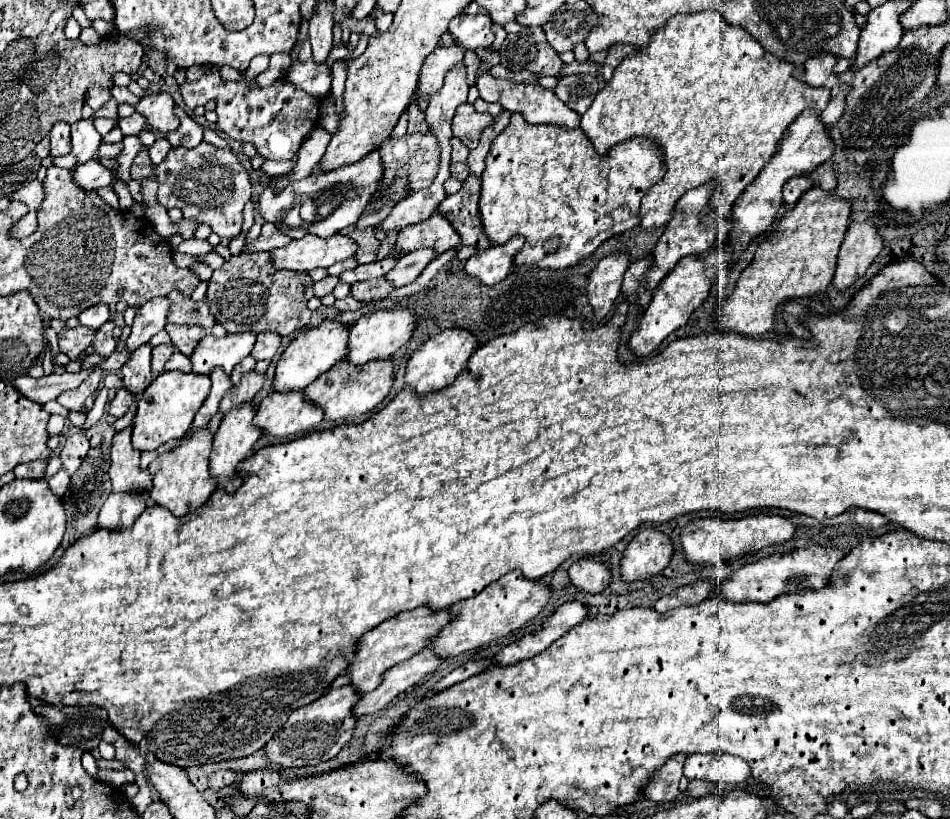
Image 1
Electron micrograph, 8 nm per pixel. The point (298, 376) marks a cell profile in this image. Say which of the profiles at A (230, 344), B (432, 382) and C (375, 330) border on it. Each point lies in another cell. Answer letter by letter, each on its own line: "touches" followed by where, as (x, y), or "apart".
A: apart
B: apart
C: touches (348, 342)

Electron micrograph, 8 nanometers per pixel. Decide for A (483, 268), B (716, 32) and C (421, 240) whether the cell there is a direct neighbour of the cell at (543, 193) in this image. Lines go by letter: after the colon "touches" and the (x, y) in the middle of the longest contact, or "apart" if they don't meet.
A: touches (518, 250)
B: touches (626, 140)
C: apart

